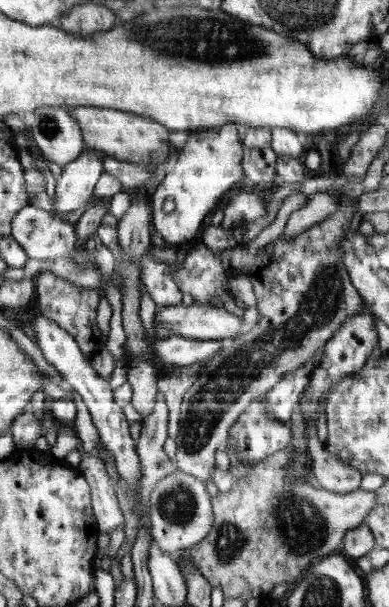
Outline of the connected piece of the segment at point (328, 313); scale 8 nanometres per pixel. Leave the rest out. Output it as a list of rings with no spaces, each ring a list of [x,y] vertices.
[[[343,196],[339,210],[331,212],[329,218],[295,236],[283,232],[277,240],[255,252],[249,270],[239,270],[239,274],[251,278],[255,308],[263,318],[251,328],[251,334],[223,342],[219,354],[201,366],[197,382],[185,392],[179,406],[179,430],[175,436],[179,472],[195,476],[203,480],[203,484],[211,480],[215,450],[227,442],[227,432],[237,420],[237,414],[257,396],[275,390],[283,374],[299,370],[299,366],[303,366],[315,350],[323,348],[349,318],[363,314],[363,298],[351,284],[341,246],[347,238],[353,212],[359,208],[355,202],[357,198]]]

